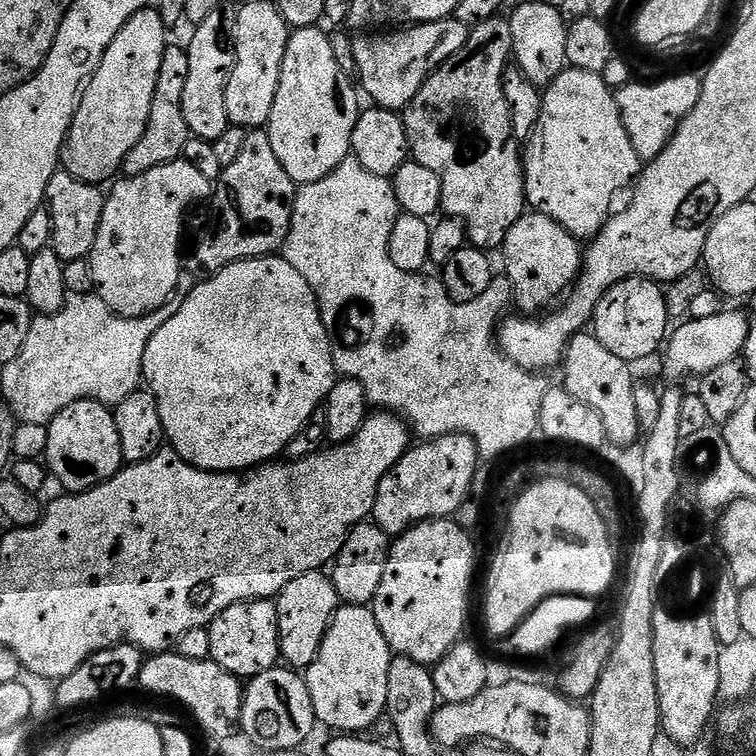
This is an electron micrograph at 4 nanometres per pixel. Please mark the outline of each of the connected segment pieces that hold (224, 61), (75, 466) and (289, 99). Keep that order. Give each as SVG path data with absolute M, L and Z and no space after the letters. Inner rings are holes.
M228 2L221 3L214 14L206 18L206 22L195 25L192 41L186 44L186 51L190 58L190 71L186 77L186 91L182 93L182 114L186 118L186 126L189 133L197 140L217 140L226 134L229 128L228 115L226 114L226 86L230 82L230 74L234 70L236 61L236 47L232 37L232 27L236 21L236 8L228 5Z
M93 400L74 402L74 406L66 406L62 414L58 414L48 423L48 437L46 438L46 450L43 454L46 467L61 484L65 493L85 492L110 478L119 474L120 469L125 467L122 458L122 441L118 438L118 426L113 409L106 404L99 404Z
M320 26L297 28L289 35L286 58L282 58L278 94L274 94L274 110L270 110L270 118L266 125L270 146L274 146L278 162L282 162L286 174L290 174L290 178L298 186L326 178L326 174L330 174L340 163L349 159L354 126L362 111L361 97L353 81L342 70L342 66L338 66L338 61L334 58L334 49L330 46L330 35L322 29Z

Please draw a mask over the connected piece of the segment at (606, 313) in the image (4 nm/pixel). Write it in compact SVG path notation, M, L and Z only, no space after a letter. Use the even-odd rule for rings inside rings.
M632 276L629 280L618 282L602 297L596 307L594 334L598 342L602 342L606 350L618 354L618 358L629 362L644 360L656 351L659 353L670 332L664 294L665 289L657 281L643 276Z

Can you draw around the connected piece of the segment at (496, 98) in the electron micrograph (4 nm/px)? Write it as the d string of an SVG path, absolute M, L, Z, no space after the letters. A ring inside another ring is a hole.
M503 15L490 18L471 29L462 50L425 78L402 112L411 159L442 178L443 215L464 223L468 244L473 248L503 249L510 226L526 211L522 148L512 134L510 106L506 106L506 94L502 90L502 78L511 60L510 22Z

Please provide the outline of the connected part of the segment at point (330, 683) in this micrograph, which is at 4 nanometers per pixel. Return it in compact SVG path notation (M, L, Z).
M344 604L334 614L330 622L330 630L326 630L326 638L320 647L315 662L306 670L310 702L314 702L314 714L321 725L336 728L340 734L364 734L371 724L376 724L386 712L386 685L390 683L390 662L393 658L392 647L382 638L382 630L378 630L378 622L374 618L371 607L362 604Z

